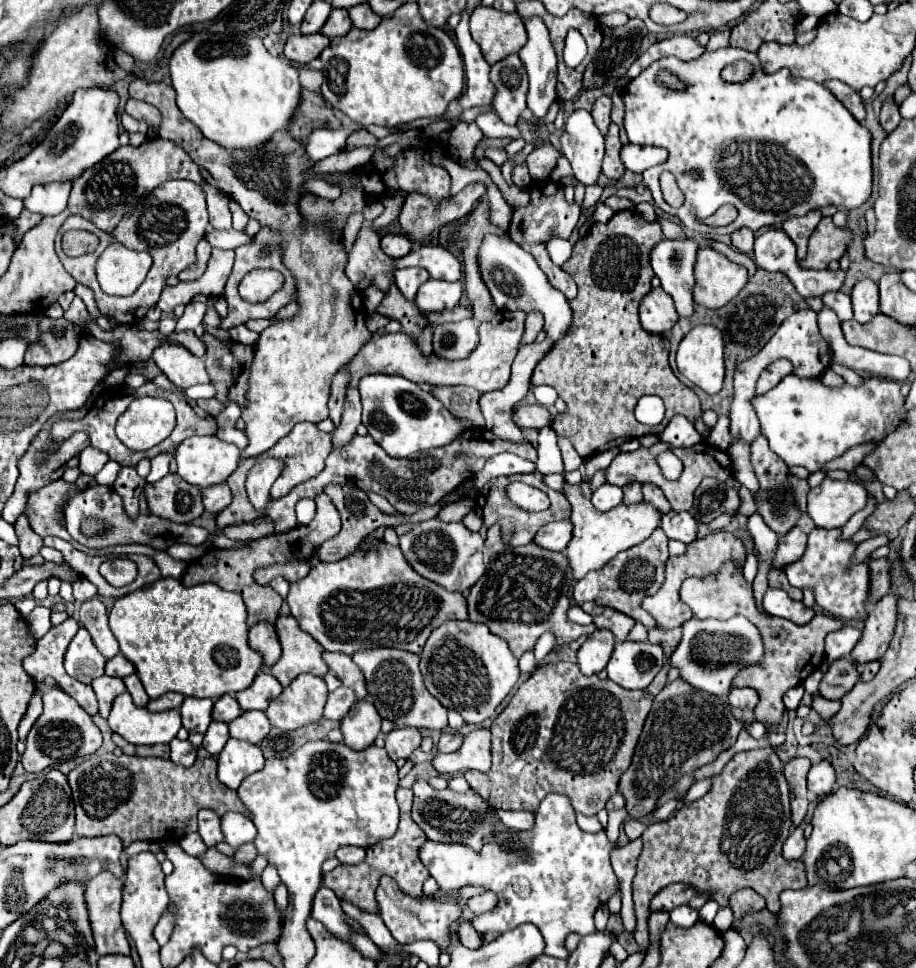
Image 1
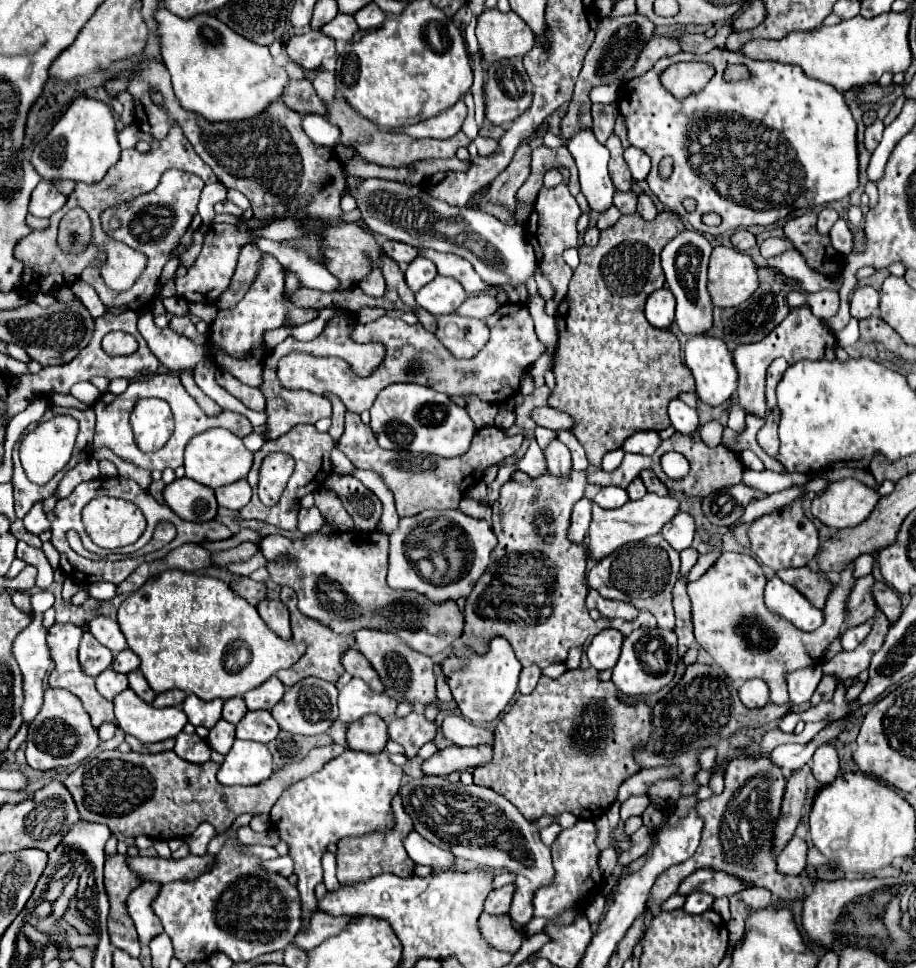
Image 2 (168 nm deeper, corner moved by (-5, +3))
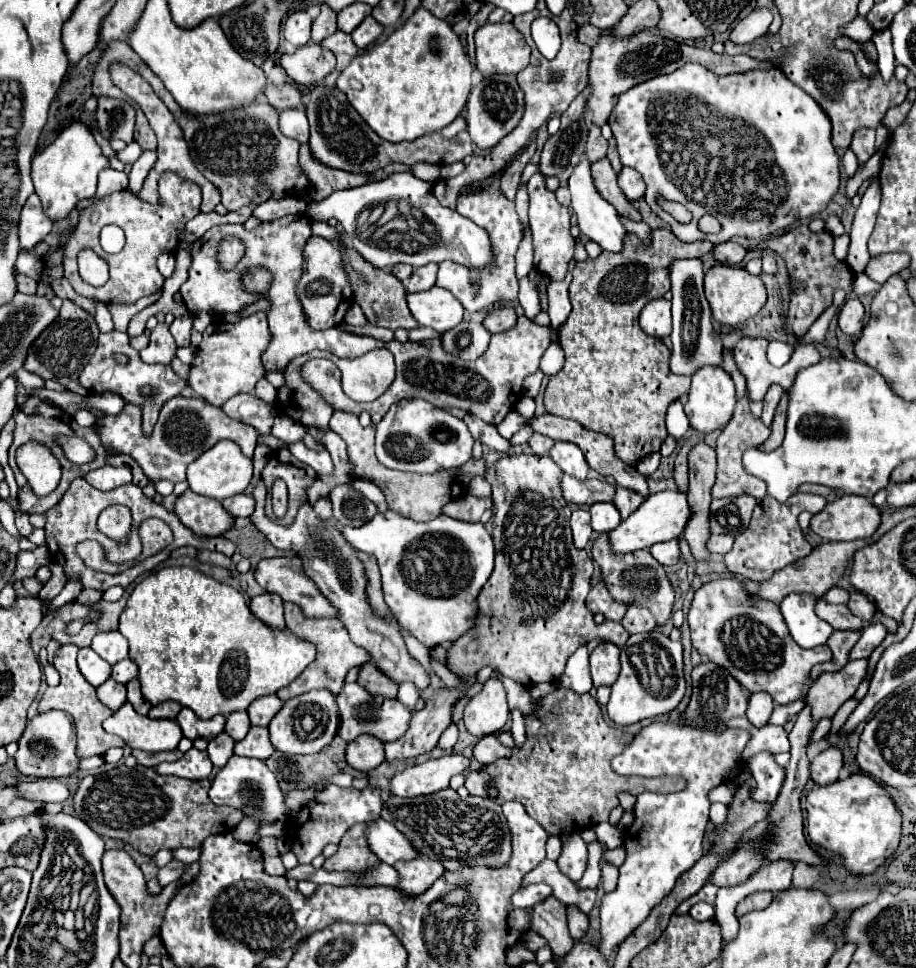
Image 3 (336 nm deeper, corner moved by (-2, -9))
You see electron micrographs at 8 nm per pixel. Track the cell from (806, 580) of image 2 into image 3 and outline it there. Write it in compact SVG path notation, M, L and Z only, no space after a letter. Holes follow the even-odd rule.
M819 599L817 605L815 605L815 613L827 621L835 631L839 629L855 629L855 631L861 631L865 627L865 623L859 619L859 617L851 617L851 613L847 613L847 607L845 605L829 605L825 599Z

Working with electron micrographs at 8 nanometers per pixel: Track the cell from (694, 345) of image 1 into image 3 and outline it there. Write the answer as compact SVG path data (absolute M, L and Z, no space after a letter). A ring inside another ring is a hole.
M703 367L703 369L699 369L699 373L693 375L689 399L685 403L685 413L695 431L711 433L715 429L723 429L731 421L735 403L737 403L737 397L735 397L733 379L721 367Z

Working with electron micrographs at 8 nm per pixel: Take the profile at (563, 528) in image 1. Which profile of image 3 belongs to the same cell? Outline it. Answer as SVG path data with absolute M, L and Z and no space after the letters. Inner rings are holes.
M577 509L571 513L571 529L573 529L573 539L575 539L575 547L583 549L593 533L591 525L589 525L589 511L585 509Z

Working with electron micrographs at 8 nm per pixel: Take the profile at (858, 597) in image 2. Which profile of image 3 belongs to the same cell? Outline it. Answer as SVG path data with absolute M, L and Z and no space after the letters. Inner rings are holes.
M835 631L827 641L827 647L831 649L833 659L831 659L831 663L815 665L815 669L811 669L811 679L815 681L815 679L819 679L821 673L843 669L849 661L849 651L859 641L859 637L861 637L861 631Z

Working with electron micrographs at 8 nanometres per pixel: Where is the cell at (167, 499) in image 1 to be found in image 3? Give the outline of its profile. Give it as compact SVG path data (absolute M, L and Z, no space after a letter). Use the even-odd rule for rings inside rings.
M187 489L175 505L179 521L203 537L219 537L235 523L233 515L223 509L217 499L209 499Z

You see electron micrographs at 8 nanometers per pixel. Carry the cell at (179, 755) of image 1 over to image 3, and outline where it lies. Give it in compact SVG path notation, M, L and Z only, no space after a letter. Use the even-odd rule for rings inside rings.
M189 749L179 761L175 763L161 763L155 767L155 771L159 775L175 775L175 777L183 777L183 779L191 779L191 781L199 781L199 779L207 779L211 775L211 761L207 757L207 751L199 751L199 749Z

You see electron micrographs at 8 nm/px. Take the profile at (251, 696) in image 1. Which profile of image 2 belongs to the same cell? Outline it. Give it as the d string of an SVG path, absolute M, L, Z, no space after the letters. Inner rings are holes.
M270 677L270 681L264 681L264 685L246 693L244 701L246 701L250 711L256 711L256 709L268 709L270 711L282 699L284 691L286 691L286 687L282 685L282 681L278 677Z

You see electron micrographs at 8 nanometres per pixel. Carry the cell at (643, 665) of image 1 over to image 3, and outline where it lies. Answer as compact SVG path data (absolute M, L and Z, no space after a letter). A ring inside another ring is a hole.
M651 631L651 637L659 641L659 645L667 651L671 663L673 663L673 681L669 689L645 689L645 673L635 673L635 667L629 667L629 645L623 647L623 655L621 655L621 673L619 679L611 685L611 699L607 703L607 715L613 723L617 725L631 725L649 717L657 717L657 715L665 715L669 711L673 711L683 695L685 695L685 679L683 679L683 645L681 641L671 641L667 635L659 633L659 631ZM633 669L633 673L631 673Z

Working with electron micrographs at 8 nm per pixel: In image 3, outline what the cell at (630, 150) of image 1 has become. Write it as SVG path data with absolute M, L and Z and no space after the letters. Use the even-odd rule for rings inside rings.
M623 167L623 171L619 173L619 187L629 201L637 201L645 195L645 181L635 169Z

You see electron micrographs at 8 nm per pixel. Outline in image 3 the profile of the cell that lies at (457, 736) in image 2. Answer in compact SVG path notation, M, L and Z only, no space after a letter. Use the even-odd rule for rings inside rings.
M487 735L479 739L479 743L473 749L473 759L477 759L483 765L489 765L501 757L511 757L511 749L503 745L497 735Z

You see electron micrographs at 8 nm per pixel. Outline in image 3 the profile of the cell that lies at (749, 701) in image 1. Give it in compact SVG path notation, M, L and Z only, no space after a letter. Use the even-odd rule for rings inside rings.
M753 693L749 699L749 709L747 709L747 717L755 727L763 727L769 723L773 711L773 701L767 693Z

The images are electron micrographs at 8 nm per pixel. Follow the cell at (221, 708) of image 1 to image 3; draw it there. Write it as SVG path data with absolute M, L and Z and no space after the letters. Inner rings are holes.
M231 713L227 717L227 725L225 725L225 731L235 739L235 741L241 741L247 731L251 729L251 723L249 723L249 715L247 713Z

